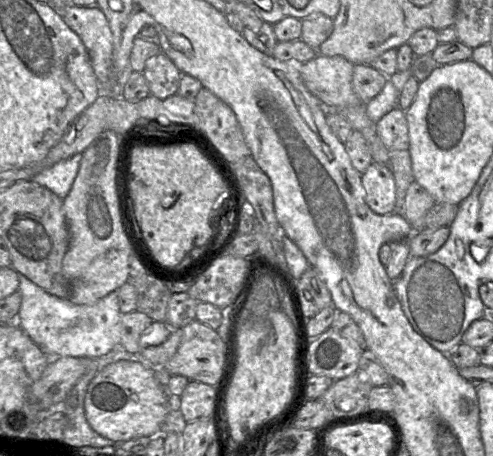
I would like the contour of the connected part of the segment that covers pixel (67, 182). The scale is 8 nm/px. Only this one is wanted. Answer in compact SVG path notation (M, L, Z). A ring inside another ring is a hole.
M82 154L62 160L36 174L31 180L53 192L60 199L69 194L77 176Z

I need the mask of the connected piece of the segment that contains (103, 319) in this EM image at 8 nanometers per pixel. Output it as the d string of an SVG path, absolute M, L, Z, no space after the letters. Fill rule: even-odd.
M19 273L21 306L17 325L51 357L99 358L121 343L121 312L118 292L113 291L93 305L76 305L46 292Z

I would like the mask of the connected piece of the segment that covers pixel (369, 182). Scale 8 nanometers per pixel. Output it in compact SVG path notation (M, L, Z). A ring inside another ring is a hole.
M372 162L361 175L365 202L378 215L389 215L396 210L396 184L389 165Z

